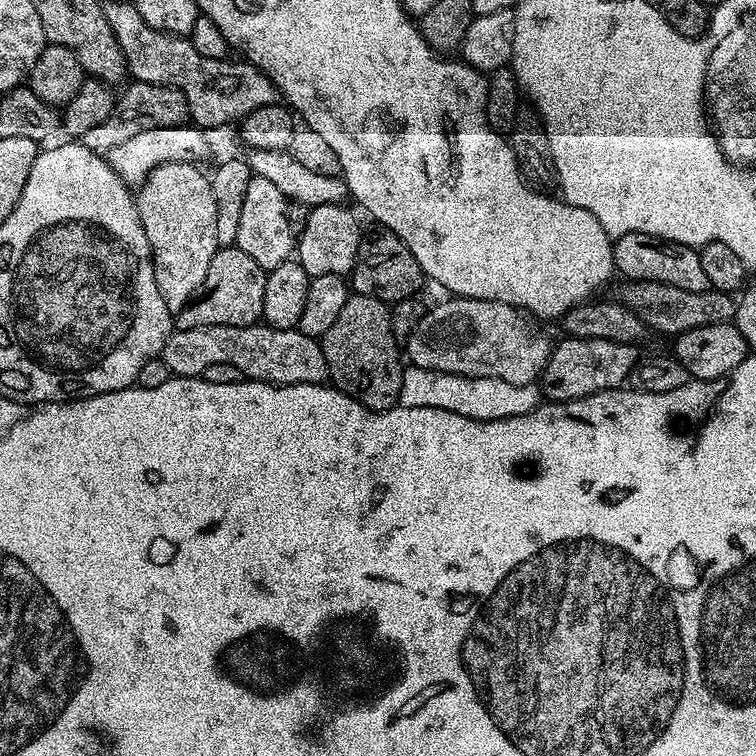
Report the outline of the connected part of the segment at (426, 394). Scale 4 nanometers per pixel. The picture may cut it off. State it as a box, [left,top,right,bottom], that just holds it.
[400,366,542,420]

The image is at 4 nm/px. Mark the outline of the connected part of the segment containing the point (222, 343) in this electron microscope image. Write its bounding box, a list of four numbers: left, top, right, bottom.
[162,322,328,384]

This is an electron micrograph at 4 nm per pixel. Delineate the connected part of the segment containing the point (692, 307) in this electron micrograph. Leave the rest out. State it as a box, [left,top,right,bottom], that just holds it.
[619,280,737,338]

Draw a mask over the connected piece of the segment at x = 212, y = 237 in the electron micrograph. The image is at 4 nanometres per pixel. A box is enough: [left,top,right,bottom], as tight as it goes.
[135,162,221,314]

